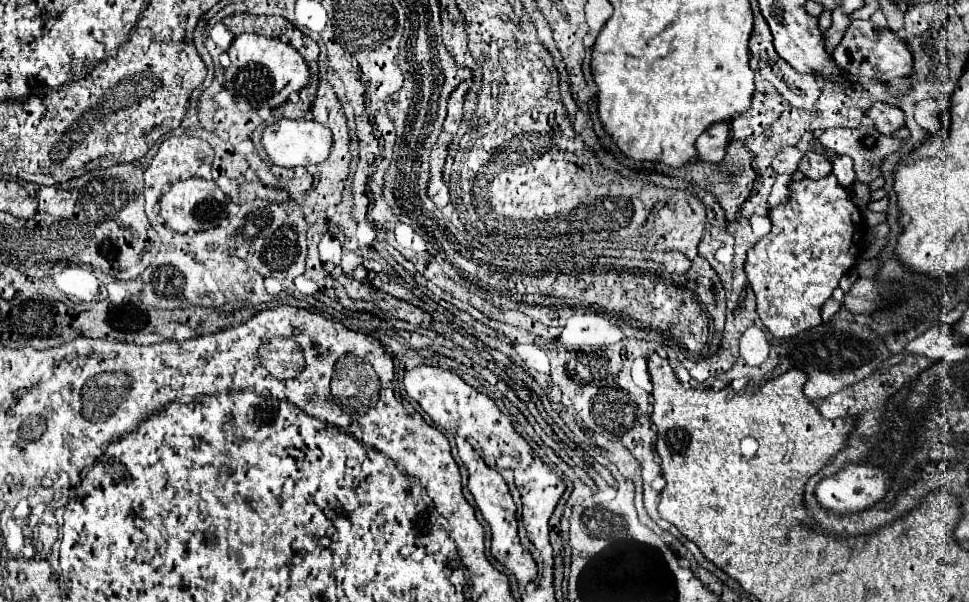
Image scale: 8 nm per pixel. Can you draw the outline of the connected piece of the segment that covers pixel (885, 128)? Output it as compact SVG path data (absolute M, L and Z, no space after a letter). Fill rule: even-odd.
M873 103L873 107L865 113L873 119L875 127L883 135L893 135L897 129L905 125L905 115L899 107L891 107L885 103Z

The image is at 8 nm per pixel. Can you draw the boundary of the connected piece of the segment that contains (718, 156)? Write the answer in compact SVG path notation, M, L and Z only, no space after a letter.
M713 123L713 127L709 127L709 131L705 131L695 143L699 159L709 163L719 163L725 155L727 139L729 139L729 125Z

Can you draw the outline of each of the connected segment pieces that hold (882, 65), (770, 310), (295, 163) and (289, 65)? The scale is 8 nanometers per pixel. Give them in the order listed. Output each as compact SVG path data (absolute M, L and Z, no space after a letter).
M851 21L841 43L835 47L833 57L837 57L837 65L843 71L853 71L853 75L861 75L861 79L881 79L881 83L909 77L913 71L913 55L899 35L887 27L877 27L871 21Z
M827 175L817 181L803 179L793 183L791 189L793 195L789 203L771 209L769 217L773 229L771 233L761 237L753 249L749 249L747 265L745 265L747 279L757 297L757 313L763 325L777 339L799 335L801 331L807 331L821 323L821 315L819 315L821 305L831 297L833 289L839 285L839 279L855 265L859 257L859 241L855 239L855 235L863 235L861 225L865 225L859 209L851 201L849 191L837 183L835 175Z
M279 119L263 131L263 149L273 165L279 167L307 167L323 163L333 147L333 135L317 121L309 119Z
M241 33L233 39L227 55L231 65L225 69L225 89L231 91L237 101L243 99L253 107L279 107L291 93L299 93L311 81L307 61L297 53L295 47L279 39Z

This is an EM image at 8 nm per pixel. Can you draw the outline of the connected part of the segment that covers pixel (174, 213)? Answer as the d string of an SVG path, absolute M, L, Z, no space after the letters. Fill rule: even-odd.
M191 177L185 181L177 181L169 187L169 191L161 197L161 217L165 225L173 231L205 231L209 227L217 227L223 217L227 217L227 195L215 185L215 181Z

